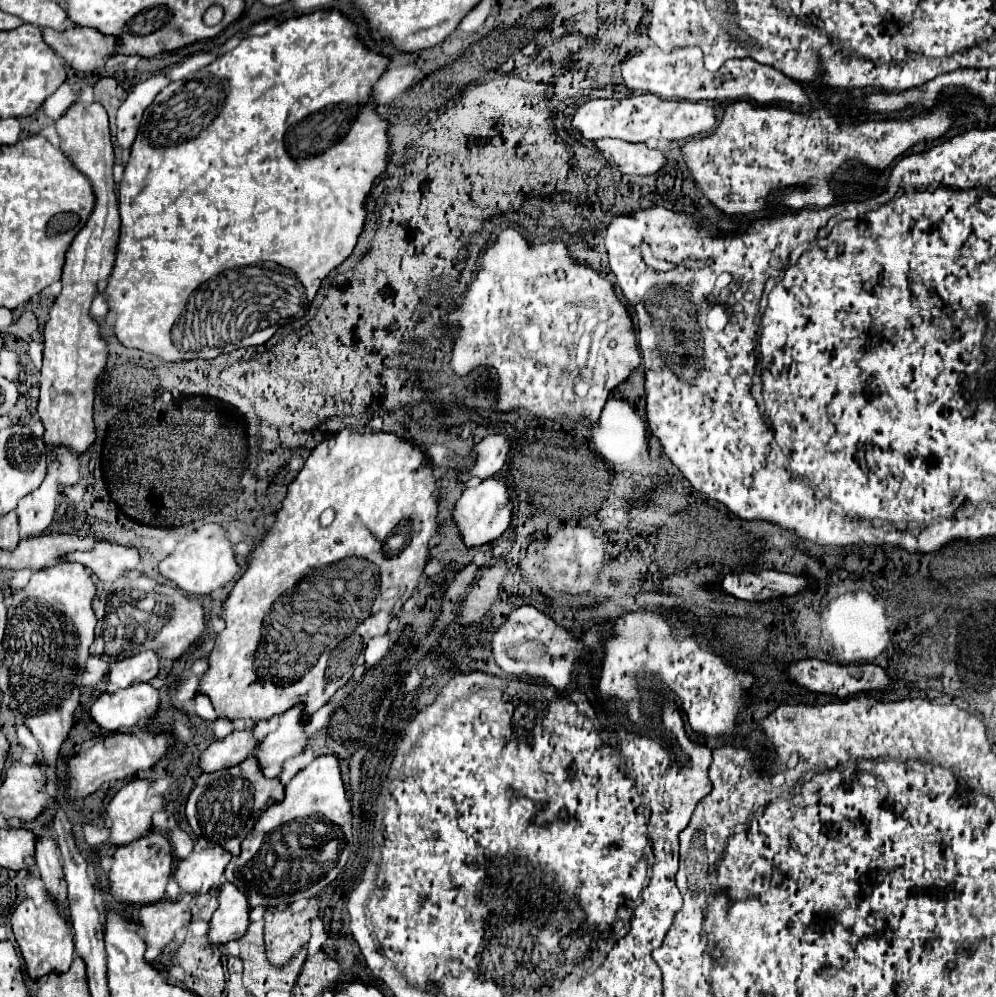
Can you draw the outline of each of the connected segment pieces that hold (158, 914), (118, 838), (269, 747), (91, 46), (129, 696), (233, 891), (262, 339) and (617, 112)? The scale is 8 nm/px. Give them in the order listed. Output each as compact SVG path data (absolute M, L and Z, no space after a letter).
M184 894L180 902L160 900L140 908L140 928L144 930L144 940L148 944L146 960L154 962L174 940L174 934L192 922L192 900L196 900L196 894Z
M132 780L112 798L106 812L112 820L110 842L122 846L138 840L152 828L152 814L168 804L166 794L150 796L150 780Z
M296 704L280 716L278 730L270 732L258 746L254 756L262 764L262 772L270 778L280 776L286 760L302 754L310 742L306 732L308 716L304 714L304 704Z
M44 28L44 40L54 48L72 68L92 72L104 66L118 48L116 36L106 36L96 28L66 28L64 32Z
M134 684L124 690L108 690L104 692L90 708L90 716L106 730L118 730L118 728L132 728L140 720L150 720L156 716L160 706L160 690L152 684Z
M226 882L222 886L220 904L210 920L210 942L226 944L238 940L248 932L250 926L250 902L248 896L234 884Z
M266 328L266 332L254 332L254 336L246 336L248 346L242 347L250 347L266 343L275 334L277 329L278 328Z
M640 94L632 98L596 98L588 100L578 108L572 118L572 130L588 140L600 138L620 138L626 142L650 142L650 140L686 140L706 134L716 124L716 112L704 102L686 102L686 100L664 100L656 94Z

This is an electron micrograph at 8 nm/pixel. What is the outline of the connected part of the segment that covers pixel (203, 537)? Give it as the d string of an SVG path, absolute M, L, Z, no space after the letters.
M220 524L200 526L194 534L186 536L176 548L182 548L182 552L174 550L168 558L164 558L160 562L160 574L172 580L188 594L210 594L216 588L226 586L232 578L240 574L240 564L234 556L234 544L228 540L226 530Z

